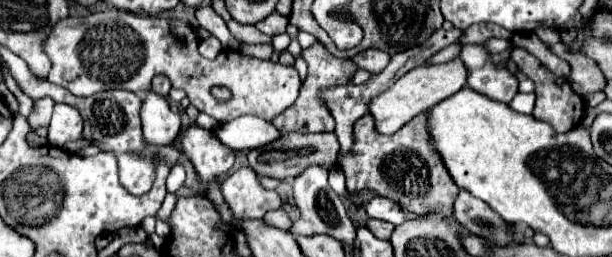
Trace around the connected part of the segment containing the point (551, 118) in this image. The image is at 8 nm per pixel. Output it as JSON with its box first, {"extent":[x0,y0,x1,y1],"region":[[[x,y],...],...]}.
{"extent":[511,47,585,133],"region":[[[513,47],[511,49],[511,59],[515,61],[517,69],[535,83],[535,95],[537,95],[535,109],[533,109],[533,117],[535,119],[549,123],[557,133],[565,133],[565,131],[569,131],[569,129],[573,129],[573,127],[577,127],[581,123],[583,113],[585,113],[585,101],[583,101],[581,95],[577,95],[571,89],[571,85],[569,85],[567,79],[555,77],[545,65],[541,65],[541,61],[537,57],[533,57],[531,53],[527,53],[525,49]]]}

